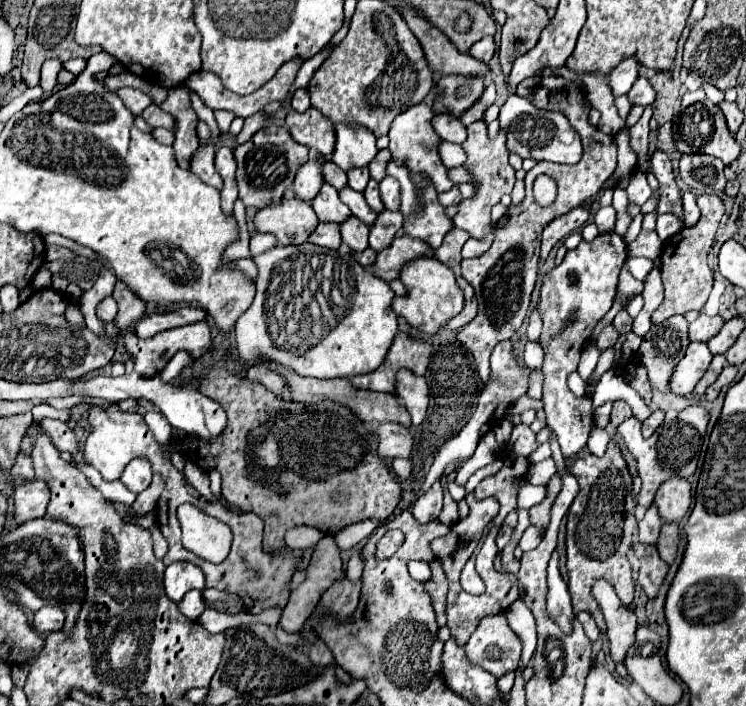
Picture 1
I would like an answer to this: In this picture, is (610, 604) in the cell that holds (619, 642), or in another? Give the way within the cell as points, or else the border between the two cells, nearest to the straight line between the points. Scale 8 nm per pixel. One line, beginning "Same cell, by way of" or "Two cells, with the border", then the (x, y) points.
Same cell, by way of (616, 623)

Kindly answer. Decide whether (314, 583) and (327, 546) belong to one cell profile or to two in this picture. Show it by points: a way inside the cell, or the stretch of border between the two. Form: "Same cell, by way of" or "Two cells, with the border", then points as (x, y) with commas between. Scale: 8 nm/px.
Same cell, by way of (327, 565)

